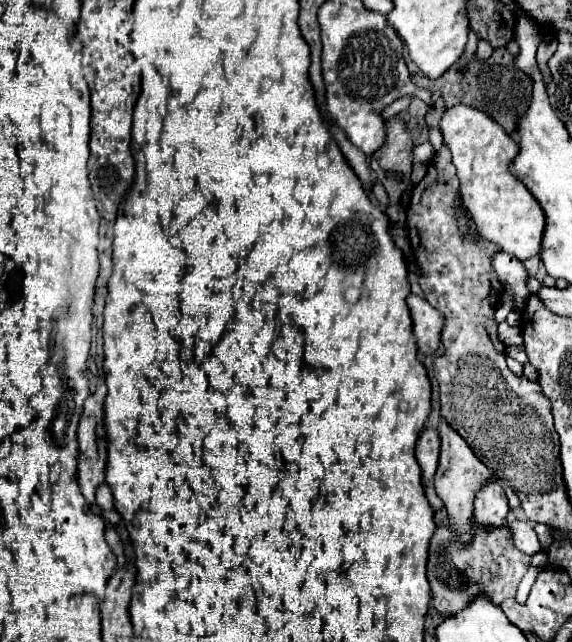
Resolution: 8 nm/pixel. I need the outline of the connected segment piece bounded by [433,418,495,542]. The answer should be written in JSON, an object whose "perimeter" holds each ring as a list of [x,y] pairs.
{"perimeter":[[[443,418],[439,420],[437,430],[439,430],[439,438],[441,438],[441,454],[439,454],[439,468],[437,468],[433,484],[435,484],[437,496],[443,500],[445,508],[449,512],[449,526],[461,534],[463,542],[469,542],[471,528],[473,528],[473,522],[471,522],[473,496],[481,486],[485,486],[489,476],[495,476],[495,474],[473,454],[471,446],[467,446],[467,442]]]}

